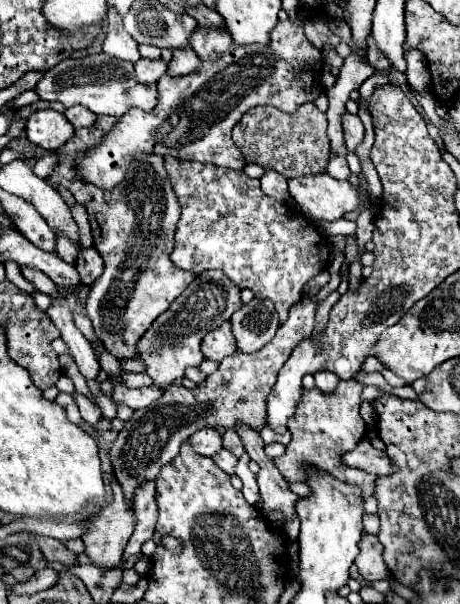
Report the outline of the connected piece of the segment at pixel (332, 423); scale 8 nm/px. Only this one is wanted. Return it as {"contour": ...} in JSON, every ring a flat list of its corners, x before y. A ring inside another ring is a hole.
{"contour":[[348,379,348,381,340,381,340,385,332,393,320,393,320,389,316,389,316,387,302,389,300,405,296,407,296,413,288,419,288,429,292,433,292,441,288,443,284,455,274,459,278,471,282,473,282,477,288,483,304,481,304,477,306,477,304,463,308,463,308,465,328,471,330,475,334,475,340,481,358,485,362,489,364,497,372,495,378,475,364,473,360,469,352,469,340,461,340,457,346,451,352,451,360,443,360,437,366,435,366,423,362,421,362,417,358,413,360,401,362,401,360,399,362,387,364,385,360,385,356,379]]}

